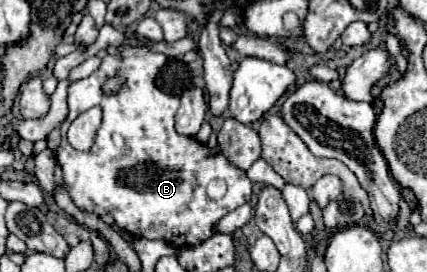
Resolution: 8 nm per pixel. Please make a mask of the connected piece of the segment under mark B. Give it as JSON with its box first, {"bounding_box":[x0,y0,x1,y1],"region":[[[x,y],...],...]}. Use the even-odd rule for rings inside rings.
{"bounding_box":[56,44,252,248],"region":[[[124,44],[122,56],[106,56],[100,64],[100,68],[84,78],[74,82],[68,88],[68,108],[70,114],[62,124],[62,142],[56,152],[58,162],[64,172],[64,186],[70,192],[76,206],[82,210],[94,212],[98,216],[112,214],[114,222],[128,230],[134,236],[142,238],[162,238],[174,248],[196,248],[208,238],[216,234],[216,224],[220,218],[224,218],[228,212],[236,210],[238,206],[250,202],[252,198],[252,180],[246,176],[244,170],[236,168],[222,152],[220,146],[208,148],[206,144],[198,142],[192,136],[180,136],[174,128],[174,116],[180,106],[180,98],[172,94],[164,94],[156,86],[156,76],[160,68],[164,66],[166,56],[160,52],[152,52],[148,46],[130,46]],[[108,78],[124,78],[124,86],[114,92],[106,94],[102,90],[104,82]],[[92,106],[102,108],[102,126],[96,134],[94,146],[88,152],[74,150],[66,140],[66,130],[72,122],[72,118],[78,118],[82,112],[86,112]]]}

